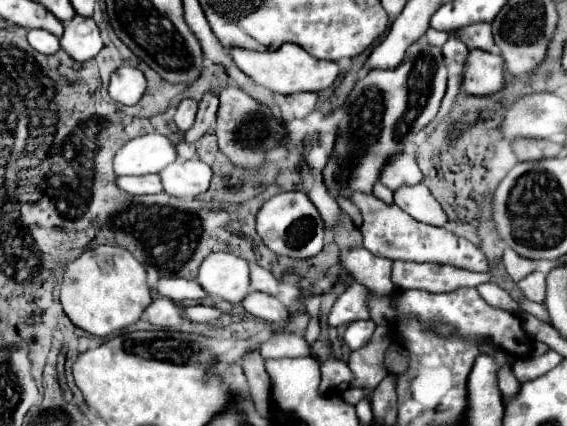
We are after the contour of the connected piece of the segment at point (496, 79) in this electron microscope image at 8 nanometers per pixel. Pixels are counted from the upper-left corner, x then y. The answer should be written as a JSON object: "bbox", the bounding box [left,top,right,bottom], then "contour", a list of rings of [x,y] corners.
{"bbox":[461,50,503,94],"contour":[[[469,50],[461,66],[461,84],[467,94],[493,94],[503,88],[503,58],[481,50]]]}

